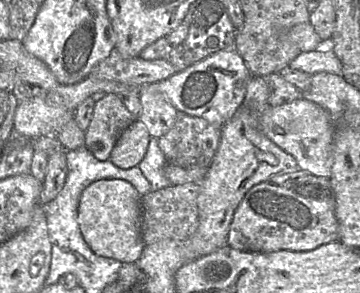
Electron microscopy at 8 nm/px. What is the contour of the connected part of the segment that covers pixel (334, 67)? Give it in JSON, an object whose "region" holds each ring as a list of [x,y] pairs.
{"region":[[[322,44],[316,50],[301,52],[288,67],[298,71],[304,71],[310,75],[327,72],[343,76],[342,64],[335,53]]]}

